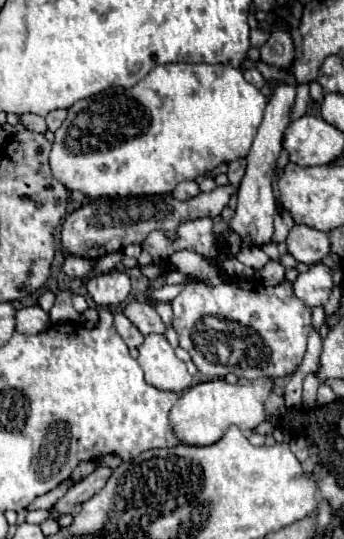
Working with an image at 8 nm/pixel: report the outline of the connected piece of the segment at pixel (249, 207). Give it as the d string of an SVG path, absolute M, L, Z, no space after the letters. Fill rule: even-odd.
M276 83L274 93L268 99L262 125L258 127L256 139L250 147L248 157L246 157L246 163L248 163L246 175L238 187L238 207L236 207L236 215L230 221L230 229L234 229L244 241L250 241L256 245L268 243L272 239L272 233L274 233L276 199L272 193L272 175L274 175L274 167L278 161L278 153L282 149L282 133L288 125L288 115L290 115L292 105L294 105L294 95L296 95L296 87Z

